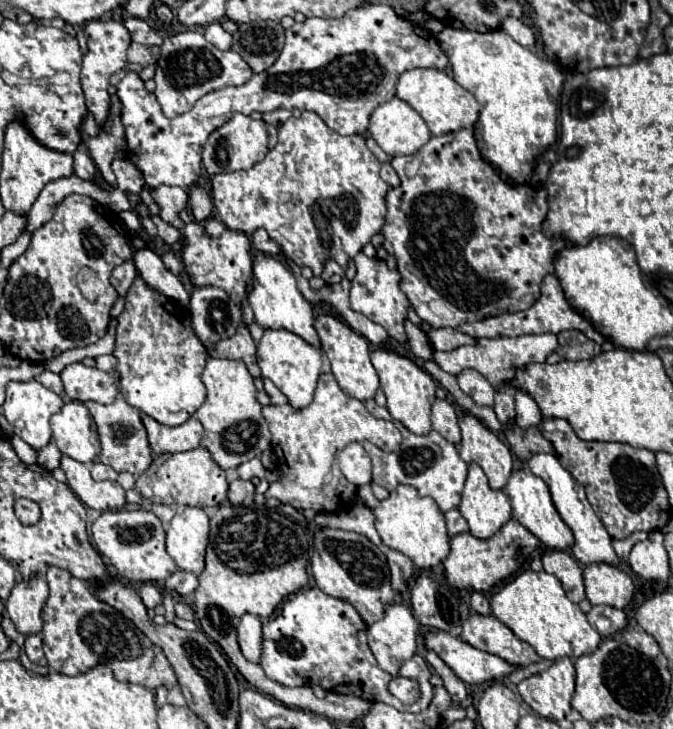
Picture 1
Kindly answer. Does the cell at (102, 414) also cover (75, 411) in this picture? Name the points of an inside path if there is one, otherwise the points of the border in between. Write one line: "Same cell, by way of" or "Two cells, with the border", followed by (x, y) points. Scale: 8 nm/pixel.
Two cells, with the border (84, 402), (93, 418), (94, 426), (96, 426), (99, 439), (101, 440), (102, 449), (97, 459)

